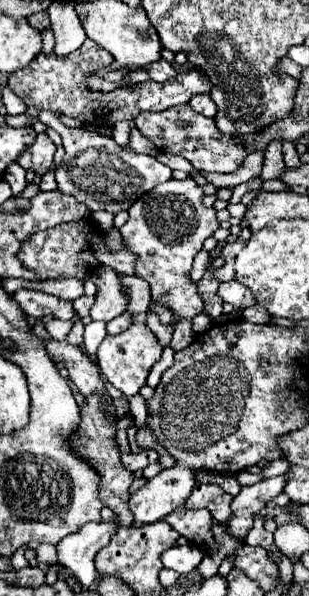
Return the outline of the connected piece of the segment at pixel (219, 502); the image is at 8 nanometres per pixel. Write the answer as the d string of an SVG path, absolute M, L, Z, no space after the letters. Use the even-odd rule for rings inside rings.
M210 484L210 488L194 488L186 500L186 508L206 508L218 522L226 522L230 518L230 502L232 496L226 494L220 486Z

